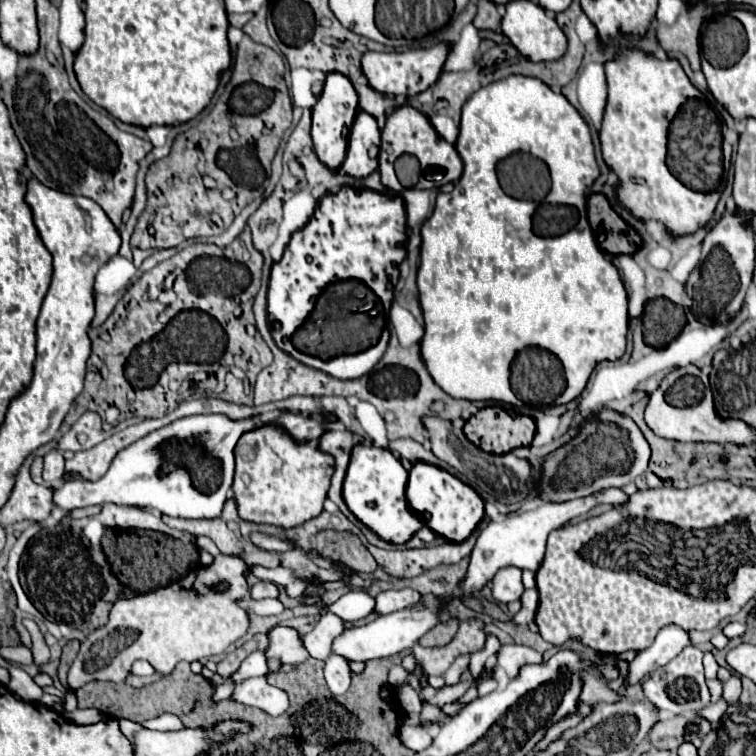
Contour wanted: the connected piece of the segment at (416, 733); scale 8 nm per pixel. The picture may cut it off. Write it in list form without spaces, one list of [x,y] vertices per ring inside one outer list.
[[[403,725],[399,731],[401,741],[413,749],[413,751],[423,751],[431,745],[431,733],[427,727],[419,727],[419,725]]]

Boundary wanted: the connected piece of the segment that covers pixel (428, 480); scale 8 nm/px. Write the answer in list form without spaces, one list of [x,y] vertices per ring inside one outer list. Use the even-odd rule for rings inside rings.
[[[429,463],[413,465],[413,469],[409,471],[405,495],[407,495],[411,509],[421,517],[425,527],[453,543],[465,541],[475,531],[479,521],[483,519],[483,501],[477,495],[477,491],[473,487],[461,483],[451,473],[447,473],[435,465],[429,465]]]

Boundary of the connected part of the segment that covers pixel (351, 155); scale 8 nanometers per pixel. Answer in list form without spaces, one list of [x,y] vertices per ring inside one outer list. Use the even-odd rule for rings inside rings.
[[[359,111],[349,133],[347,141],[347,157],[341,165],[341,169],[351,177],[367,177],[377,169],[377,159],[369,159],[367,151],[369,147],[379,147],[381,133],[377,127],[377,121],[365,113]]]

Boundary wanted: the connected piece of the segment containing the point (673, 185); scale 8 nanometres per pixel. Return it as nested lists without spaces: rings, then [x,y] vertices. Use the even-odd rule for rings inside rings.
[[[631,49],[621,51],[615,61],[605,63],[605,73],[607,73],[607,85],[609,85],[609,99],[607,99],[607,109],[605,109],[599,137],[601,137],[603,159],[611,167],[611,171],[615,171],[619,177],[619,185],[617,185],[619,203],[625,209],[629,209],[633,217],[639,221],[655,219],[663,223],[667,233],[671,233],[673,237],[691,235],[697,229],[705,227],[707,221],[713,217],[721,191],[719,189],[713,189],[711,193],[693,191],[685,187],[681,181],[677,181],[665,165],[669,123],[673,121],[673,117],[677,115],[677,111],[687,99],[701,99],[701,93],[691,85],[685,71],[675,59],[657,61],[655,57],[645,55],[641,51],[631,51]]]

